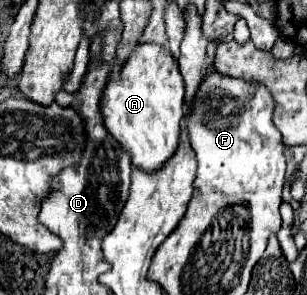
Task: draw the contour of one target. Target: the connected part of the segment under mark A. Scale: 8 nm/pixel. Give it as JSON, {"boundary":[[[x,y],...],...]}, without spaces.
{"boundary":[[[141,43],[129,55],[129,61],[121,65],[117,77],[111,77],[101,95],[101,115],[107,125],[107,131],[123,145],[131,155],[131,163],[143,171],[155,171],[163,167],[163,163],[175,153],[179,145],[179,129],[183,119],[183,77],[177,65],[177,59],[163,45]]]}

